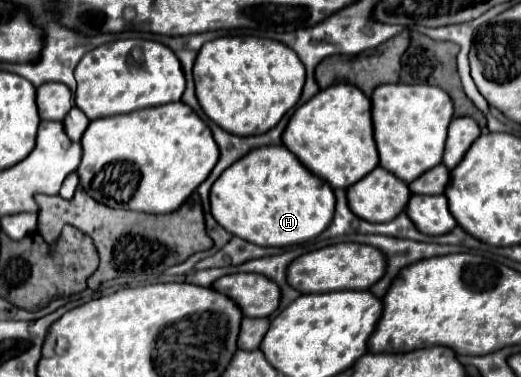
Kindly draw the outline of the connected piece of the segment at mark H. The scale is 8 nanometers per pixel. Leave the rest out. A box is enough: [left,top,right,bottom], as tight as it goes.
[211,146,335,246]

